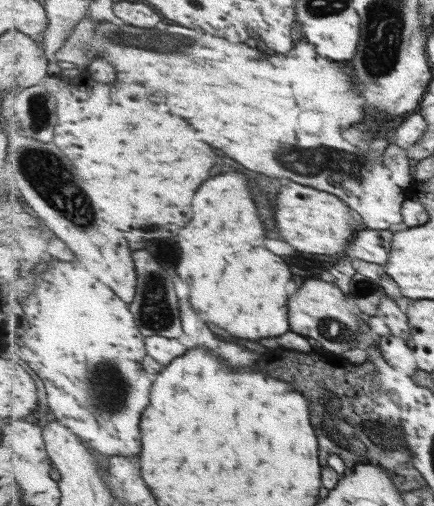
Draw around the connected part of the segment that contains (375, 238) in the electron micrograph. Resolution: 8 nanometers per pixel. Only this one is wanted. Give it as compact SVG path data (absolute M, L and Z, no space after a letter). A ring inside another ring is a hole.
M395 229L358 230L357 237L347 248L350 259L360 259L368 263L388 265L394 242Z

